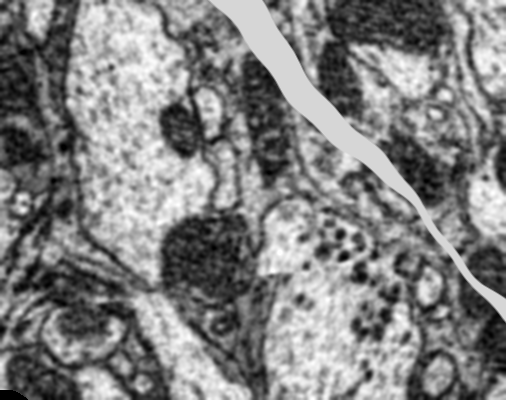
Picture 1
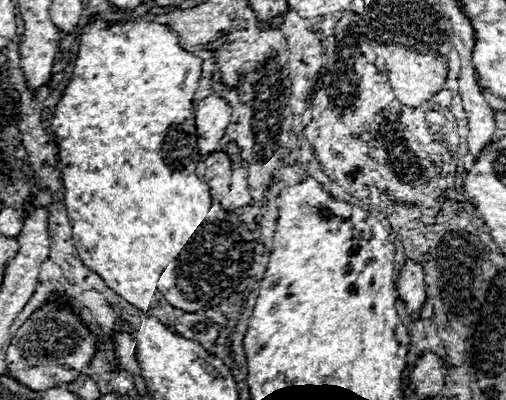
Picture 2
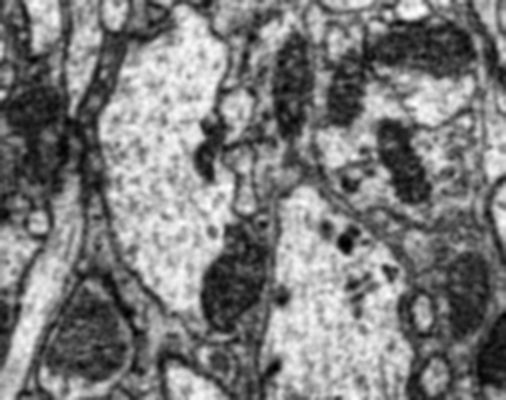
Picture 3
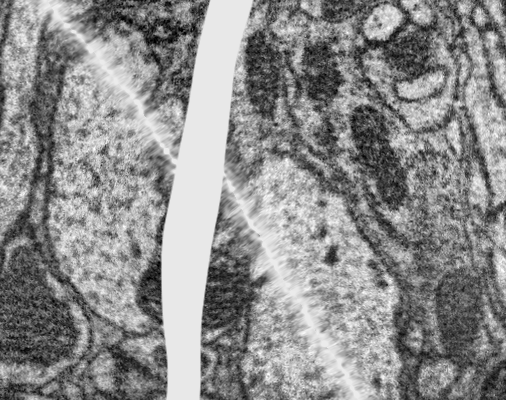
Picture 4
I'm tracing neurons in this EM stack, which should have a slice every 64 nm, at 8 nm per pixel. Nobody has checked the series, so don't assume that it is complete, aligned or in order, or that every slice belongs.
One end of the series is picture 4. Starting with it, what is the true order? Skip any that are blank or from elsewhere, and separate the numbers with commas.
4, 3, 2, 1

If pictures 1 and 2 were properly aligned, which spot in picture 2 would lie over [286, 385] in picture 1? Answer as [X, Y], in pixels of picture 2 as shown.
[270, 368]

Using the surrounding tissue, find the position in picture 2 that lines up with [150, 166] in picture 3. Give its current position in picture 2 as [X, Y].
[114, 159]

